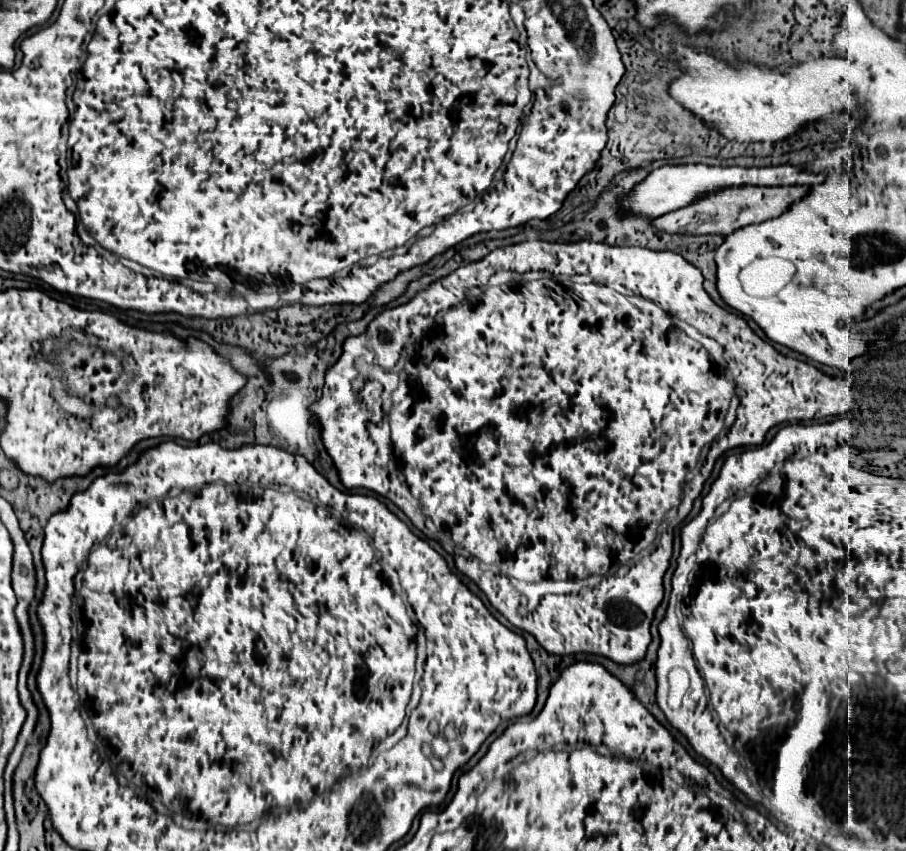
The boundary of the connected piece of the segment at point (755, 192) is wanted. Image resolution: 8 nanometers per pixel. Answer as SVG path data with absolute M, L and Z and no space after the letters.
M727 187L727 191L719 191L719 195L707 195L707 199L695 199L691 207L681 207L679 211L669 211L655 219L655 227L667 233L679 235L729 235L739 227L761 223L765 219L781 215L793 201L801 199L809 187Z

